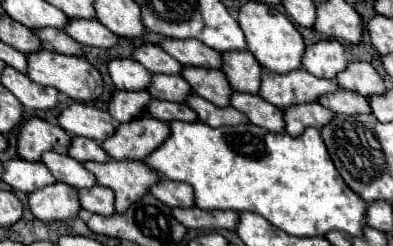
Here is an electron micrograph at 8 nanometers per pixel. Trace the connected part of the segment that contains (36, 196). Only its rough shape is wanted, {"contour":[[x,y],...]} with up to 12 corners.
{"contour":[[53,183],[29,193],[41,221],[79,215],[77,189]]}

